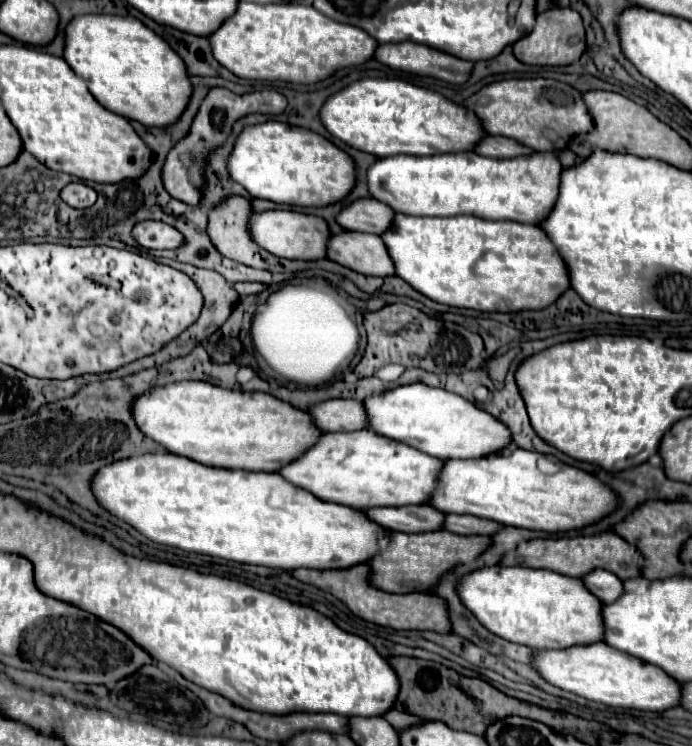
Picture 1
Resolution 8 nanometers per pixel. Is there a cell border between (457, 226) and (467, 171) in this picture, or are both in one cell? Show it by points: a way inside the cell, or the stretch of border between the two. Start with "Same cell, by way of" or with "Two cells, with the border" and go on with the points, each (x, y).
Two cells, with the border (396, 213), (422, 217), (473, 215), (485, 220), (510, 220), (537, 225)

